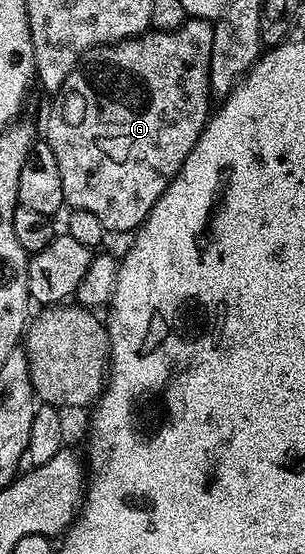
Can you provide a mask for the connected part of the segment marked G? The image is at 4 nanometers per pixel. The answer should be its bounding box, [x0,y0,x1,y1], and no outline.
[45,17,214,234]

